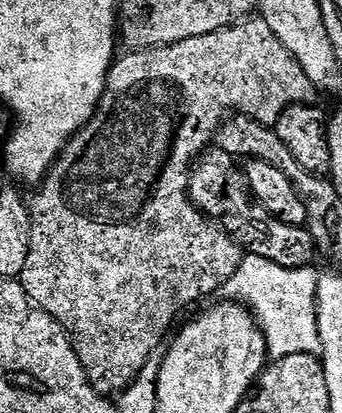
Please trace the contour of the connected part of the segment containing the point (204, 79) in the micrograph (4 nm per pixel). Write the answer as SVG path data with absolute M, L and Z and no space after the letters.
M261 16L248 17L244 21L235 23L233 26L226 26L217 32L209 32L209 36L193 36L189 40L181 40L172 46L152 46L150 50L131 50L130 52L127 52L127 55L125 55L124 58L122 55L116 57L115 61L112 62L111 70L107 74L107 87L104 88L101 100L95 106L95 115L89 120L89 124L85 124L85 128L81 128L75 133L64 150L59 153L59 159L54 162L51 169L47 171L46 178L43 179L38 189L34 191L34 194L36 193L35 199L30 199L31 235L29 236L29 256L25 259L25 268L18 276L18 281L22 282L25 292L31 298L31 303L38 306L39 309L44 310L49 316L53 316L67 329L68 334L71 335L71 345L75 347L77 356L85 368L87 379L91 381L92 388L94 388L98 394L104 396L118 396L122 394L127 386L139 375L141 368L145 368L145 364L156 357L155 349L157 349L159 345L161 345L160 347L164 345L165 339L168 337L167 329L169 329L171 325L173 325L172 327L176 325L175 317L177 317L182 310L189 309L194 302L201 301L206 294L218 295L220 291L222 291L224 284L235 275L237 268L244 260L245 251L243 247L240 246L234 238L230 238L228 234L223 231L222 226L212 222L211 219L206 218L206 216L191 203L191 196L187 192L187 185L191 183L193 163L212 145L214 136L216 132L219 131L219 123L222 122L224 118L228 117L229 112L234 112L236 114L247 114L253 120L260 122L263 126L274 127L275 123L278 122L279 117L281 117L290 106L316 105L316 102L311 98L311 93L313 93L314 90L316 89L313 80L309 80L309 76L305 76L301 64L297 64L297 60L291 55L289 48L285 48L285 44L281 44L281 40L277 40L277 36L273 36L273 28L269 28L269 24L265 24L265 20Z

